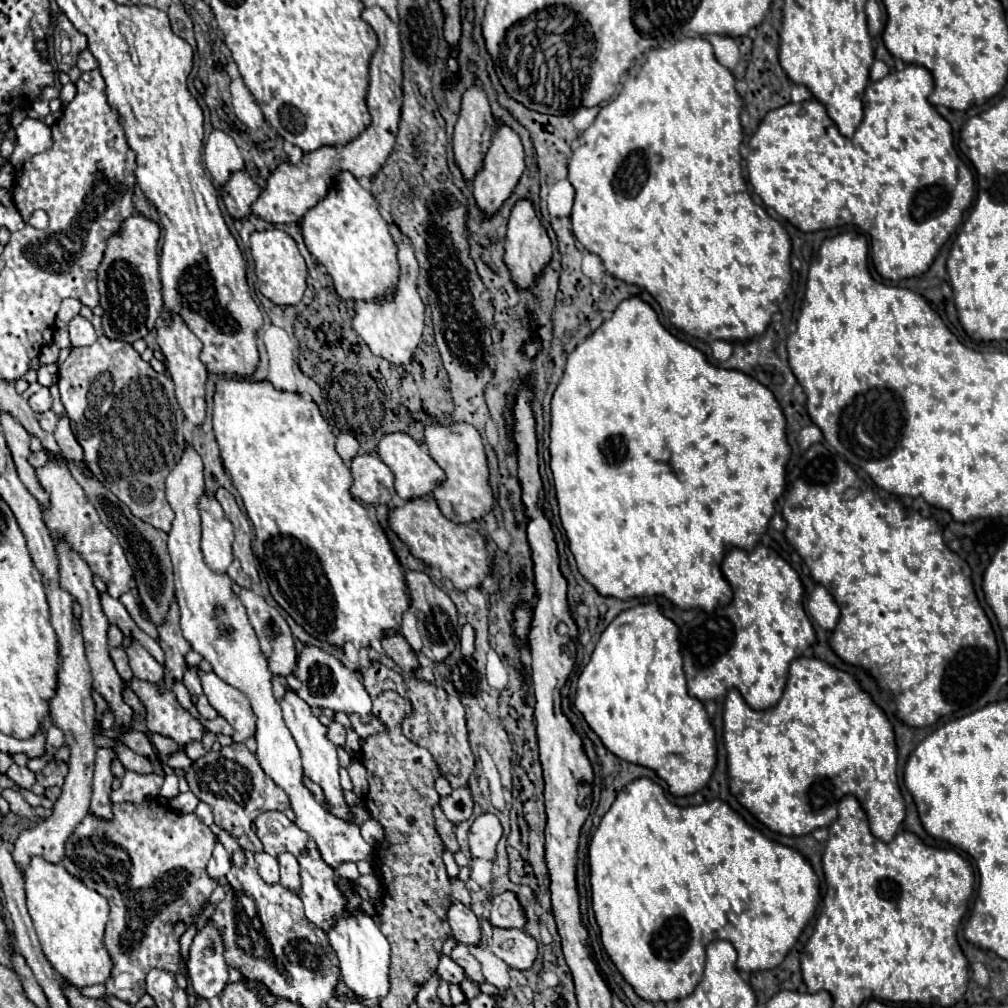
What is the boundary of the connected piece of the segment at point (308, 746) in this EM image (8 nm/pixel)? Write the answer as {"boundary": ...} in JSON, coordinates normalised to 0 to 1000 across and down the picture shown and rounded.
{"boundary":[[[292,685],[284,687],[278,700],[280,700],[280,706],[282,706],[282,716],[284,716],[286,724],[290,726],[290,732],[298,740],[302,770],[306,770],[310,776],[313,776],[321,786],[321,796],[319,796],[321,802],[325,802],[325,806],[329,806],[329,810],[333,810],[341,815],[351,815],[347,800],[341,794],[341,784],[337,780],[337,770],[335,770],[337,758],[335,758],[335,750],[333,750],[333,740],[323,732],[323,720],[310,708],[308,700],[300,692],[296,692],[296,688]]]}

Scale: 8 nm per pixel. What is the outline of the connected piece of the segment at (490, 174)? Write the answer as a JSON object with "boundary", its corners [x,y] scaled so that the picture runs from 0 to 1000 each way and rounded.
{"boundary":[[[492,117],[492,129],[490,129],[490,135],[488,135],[488,143],[478,159],[478,167],[472,171],[472,177],[470,177],[470,196],[472,196],[472,202],[474,206],[488,214],[496,204],[498,200],[508,192],[514,177],[518,175],[520,171],[520,149],[518,149],[518,141],[514,137],[514,133],[502,125],[498,119]]]}

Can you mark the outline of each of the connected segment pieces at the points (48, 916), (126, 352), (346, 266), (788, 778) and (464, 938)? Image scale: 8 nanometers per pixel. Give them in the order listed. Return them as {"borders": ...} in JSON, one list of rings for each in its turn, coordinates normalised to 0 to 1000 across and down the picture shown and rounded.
{"borders":[[[[32,849],[24,863],[26,899],[40,931],[42,942],[54,962],[77,980],[103,976],[109,970],[111,952],[101,937],[107,915],[107,895],[95,883],[75,873],[63,859],[52,857],[42,849]]],[[[99,333],[93,341],[73,345],[62,359],[58,371],[60,397],[69,415],[69,425],[79,442],[83,444],[83,458],[97,478],[107,482],[133,512],[143,518],[169,528],[173,508],[163,490],[163,476],[169,464],[175,462],[183,448],[171,448],[169,438],[177,438],[179,446],[185,444],[183,437],[183,411],[173,393],[173,379],[167,371],[157,371],[139,351],[121,337],[107,337]]],[[[347,171],[335,173],[333,187],[304,210],[298,226],[304,246],[317,262],[323,264],[337,296],[363,300],[373,300],[375,296],[391,296],[397,274],[393,256],[395,246],[385,228],[385,220],[375,208],[375,200],[355,183]]],[[[790,653],[784,661],[774,696],[760,704],[746,704],[730,683],[722,685],[718,698],[718,738],[726,788],[768,825],[796,829],[810,821],[823,819],[829,813],[831,794],[841,788],[853,794],[861,808],[865,827],[875,835],[883,835],[897,813],[899,800],[889,772],[891,744],[887,722],[845,669],[817,655]]],[[[450,897],[444,905],[444,913],[446,913],[446,919],[448,919],[448,927],[454,935],[464,937],[464,938],[476,937],[476,927],[478,927],[476,915],[464,899]]]]}

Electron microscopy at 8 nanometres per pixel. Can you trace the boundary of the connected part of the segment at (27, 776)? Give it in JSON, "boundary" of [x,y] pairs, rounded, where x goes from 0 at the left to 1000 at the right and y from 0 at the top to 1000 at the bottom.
{"boundary":[[[16,758],[10,760],[8,772],[14,774],[16,778],[24,780],[24,782],[32,782],[32,778],[36,776],[36,774],[34,774],[34,766],[30,766],[28,762],[20,762],[20,760],[16,760]]]}

